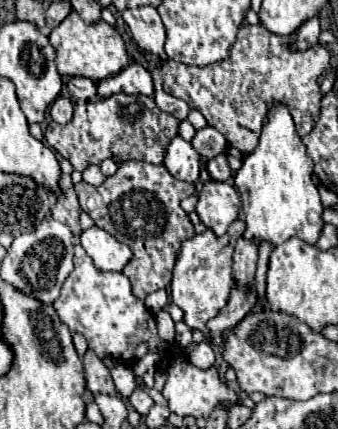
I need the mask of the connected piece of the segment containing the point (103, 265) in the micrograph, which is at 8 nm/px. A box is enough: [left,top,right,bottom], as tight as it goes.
[80,227,132,271]

